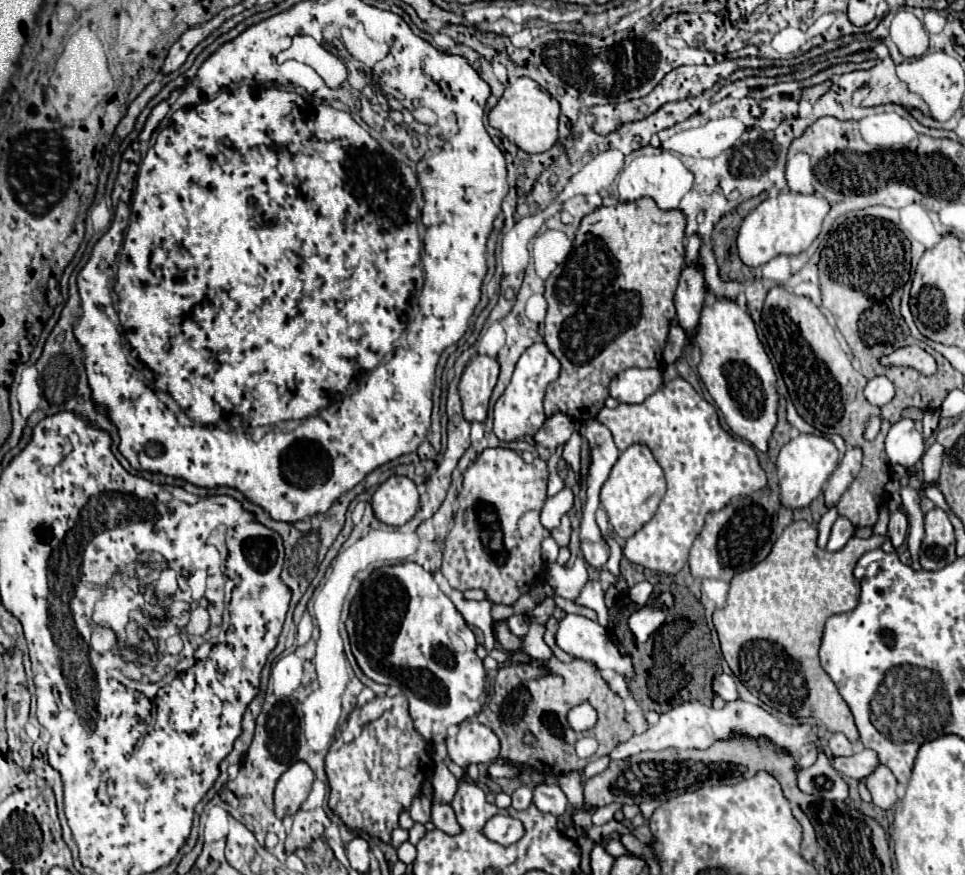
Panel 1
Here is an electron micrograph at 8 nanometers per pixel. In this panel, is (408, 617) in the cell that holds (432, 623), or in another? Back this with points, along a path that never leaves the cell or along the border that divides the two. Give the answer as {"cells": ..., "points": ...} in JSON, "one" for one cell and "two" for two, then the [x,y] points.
{"cells":"one","points":[[419,624]]}

